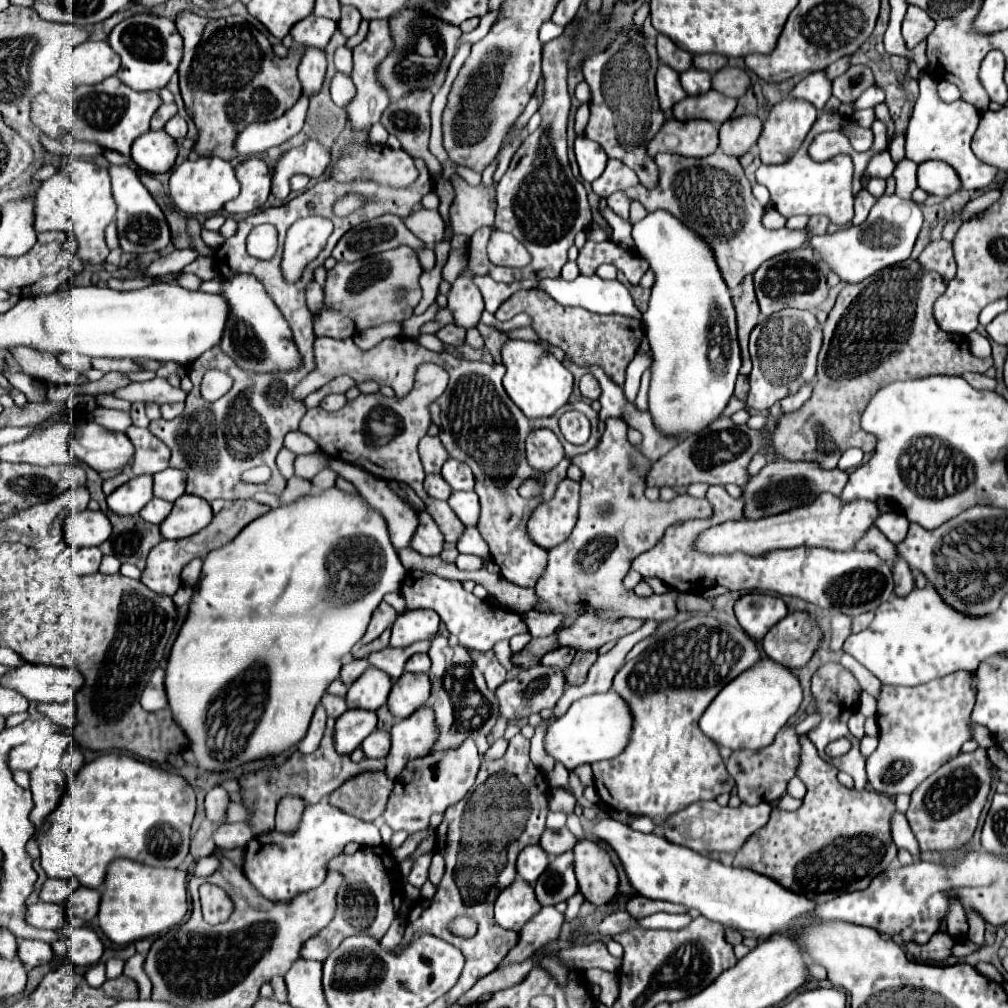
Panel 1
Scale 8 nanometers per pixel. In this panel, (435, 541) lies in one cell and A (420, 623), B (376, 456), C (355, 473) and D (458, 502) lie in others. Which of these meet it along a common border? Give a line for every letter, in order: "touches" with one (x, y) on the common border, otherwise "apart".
A: apart
B: touches (437, 526)
C: touches (416, 529)
D: apart

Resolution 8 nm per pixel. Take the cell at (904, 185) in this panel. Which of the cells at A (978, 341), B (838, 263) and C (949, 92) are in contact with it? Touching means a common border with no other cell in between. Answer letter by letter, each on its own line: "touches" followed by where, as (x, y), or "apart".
A: apart
B: touches (901, 197)
C: apart

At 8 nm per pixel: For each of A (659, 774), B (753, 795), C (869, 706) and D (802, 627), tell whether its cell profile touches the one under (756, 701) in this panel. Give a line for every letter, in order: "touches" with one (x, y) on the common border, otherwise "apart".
A: touches (713, 699)
B: touches (762, 747)
C: apart
D: touches (781, 664)

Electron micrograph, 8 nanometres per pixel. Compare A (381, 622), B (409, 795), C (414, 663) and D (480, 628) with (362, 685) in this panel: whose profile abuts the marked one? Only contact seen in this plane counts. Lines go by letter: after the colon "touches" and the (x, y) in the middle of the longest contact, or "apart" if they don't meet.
A: apart
B: apart
C: apart
D: apart

